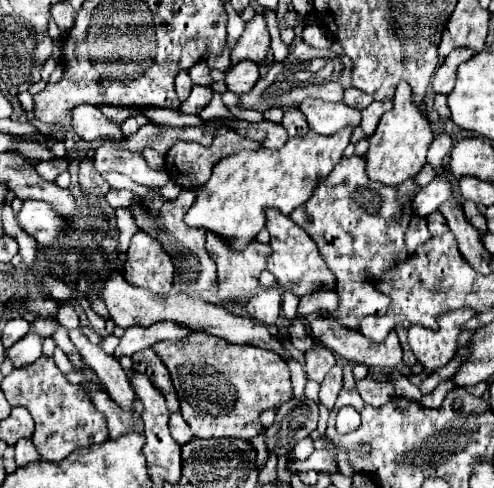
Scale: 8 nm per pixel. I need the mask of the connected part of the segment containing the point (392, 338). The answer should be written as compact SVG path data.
M318 318L310 328L318 342L346 360L384 370L394 370L402 362L402 348L396 332L390 332L384 342L372 342L358 330L344 328L332 318Z

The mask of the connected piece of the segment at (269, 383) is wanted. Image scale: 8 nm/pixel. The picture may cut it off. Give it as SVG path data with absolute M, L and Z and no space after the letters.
M196 332L184 342L160 342L160 344L154 344L152 348L170 370L170 376L172 376L172 382L180 400L180 412L184 420L188 422L194 438L250 440L258 432L262 432L260 412L270 410L270 408L278 410L284 402L288 402L294 396L288 364L274 352L252 348L246 344L228 344L226 340L220 340L218 336L208 336L206 332Z

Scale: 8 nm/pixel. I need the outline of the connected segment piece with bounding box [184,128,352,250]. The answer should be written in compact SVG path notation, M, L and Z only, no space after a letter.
M344 128L332 136L320 136L318 132L308 130L304 136L288 138L284 148L280 148L280 150L272 150L272 148L242 150L238 154L222 158L214 166L212 178L206 182L206 186L196 188L196 202L184 216L184 222L188 226L220 234L232 242L234 250L244 250L250 244L250 240L254 240L256 234L264 228L264 224L266 224L264 208L266 206L278 208L282 214L290 214L296 206L304 204L304 200L308 200L308 196L312 196L312 186L316 186L324 176L328 176L328 172L332 172L332 168L342 158L342 152L350 142L350 134L352 134L352 128Z

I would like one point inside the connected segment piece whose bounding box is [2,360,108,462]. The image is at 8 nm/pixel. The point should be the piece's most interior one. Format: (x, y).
(65, 419)

